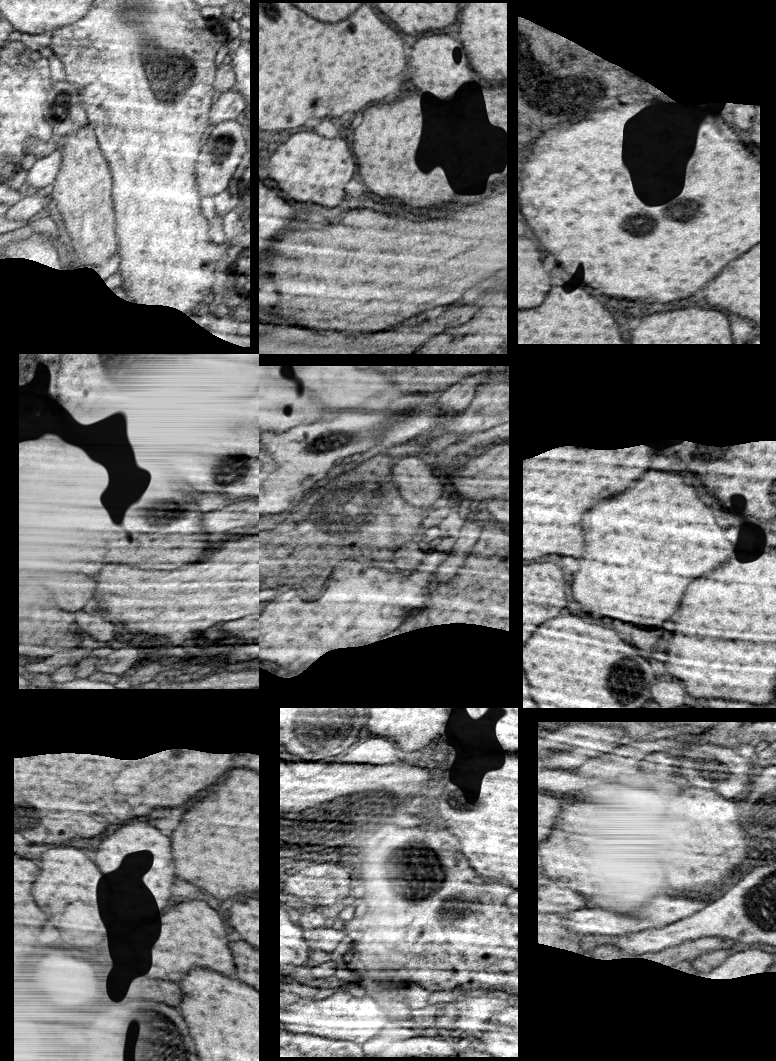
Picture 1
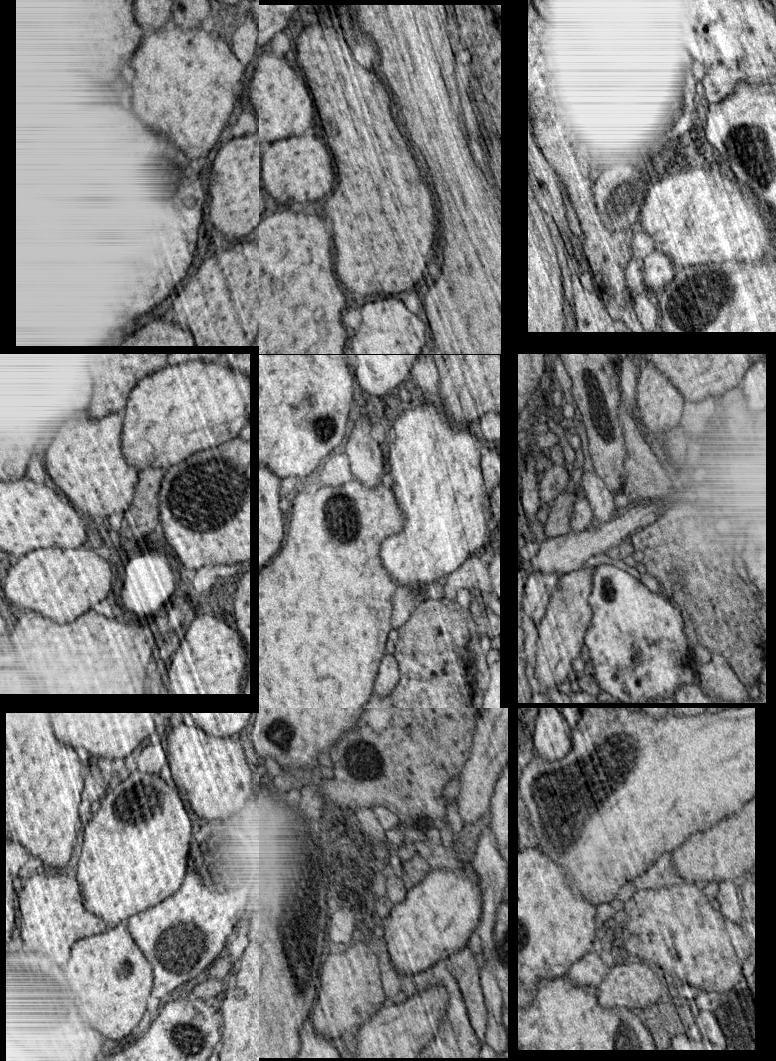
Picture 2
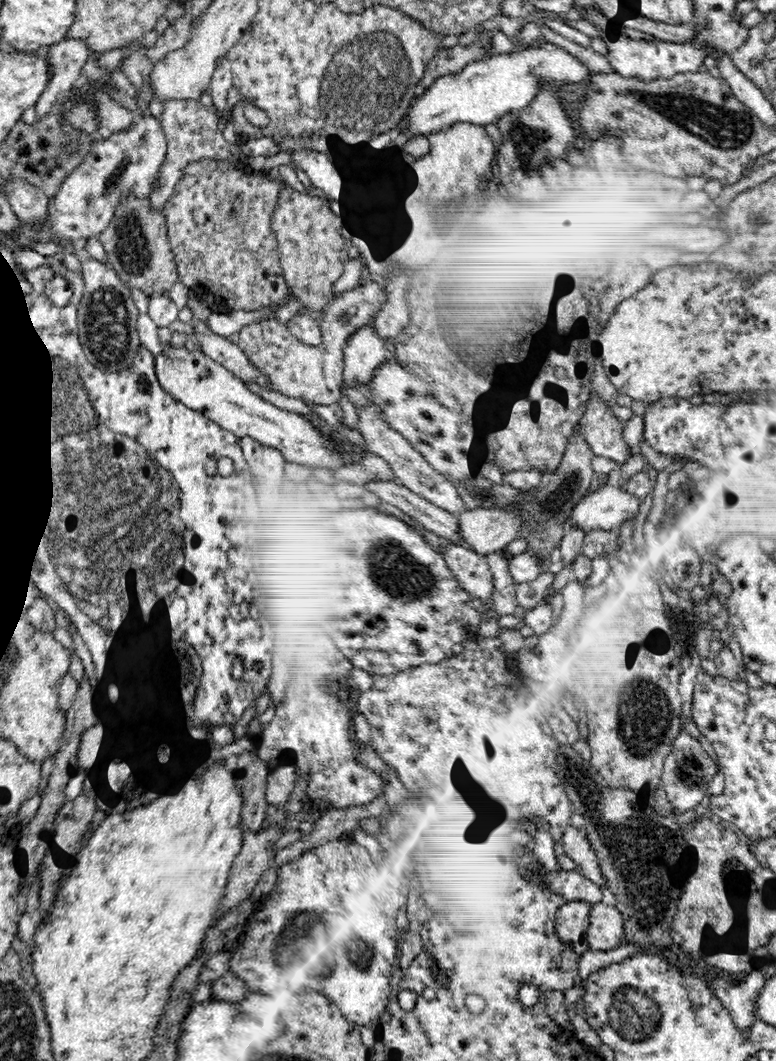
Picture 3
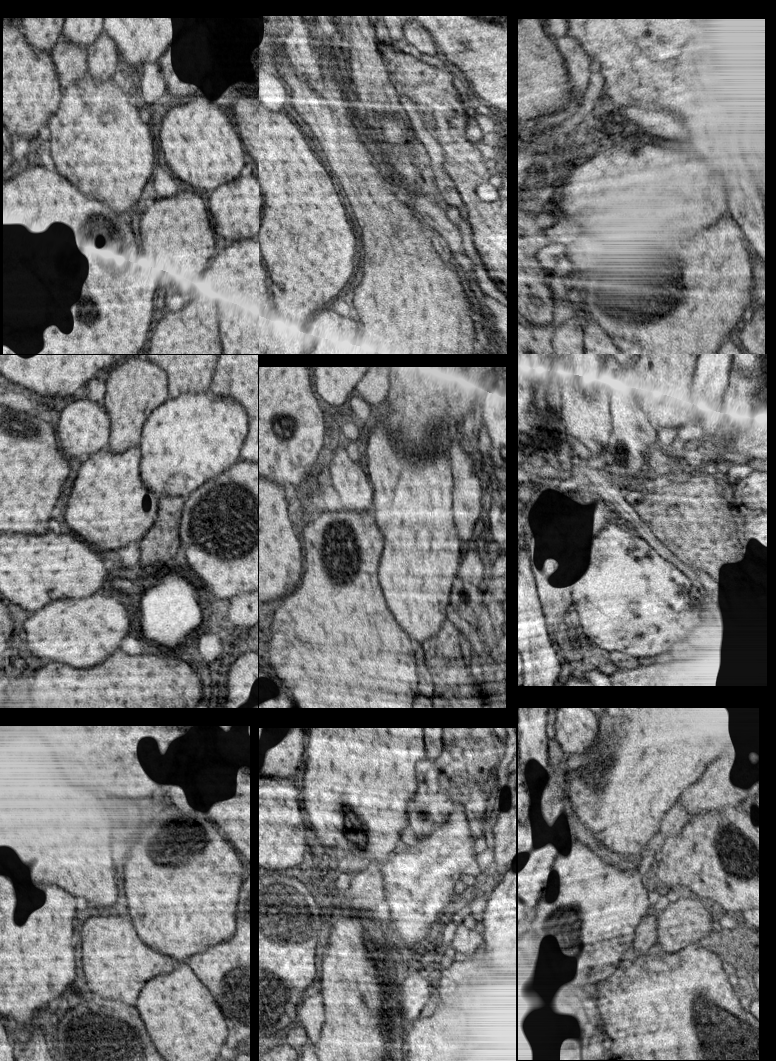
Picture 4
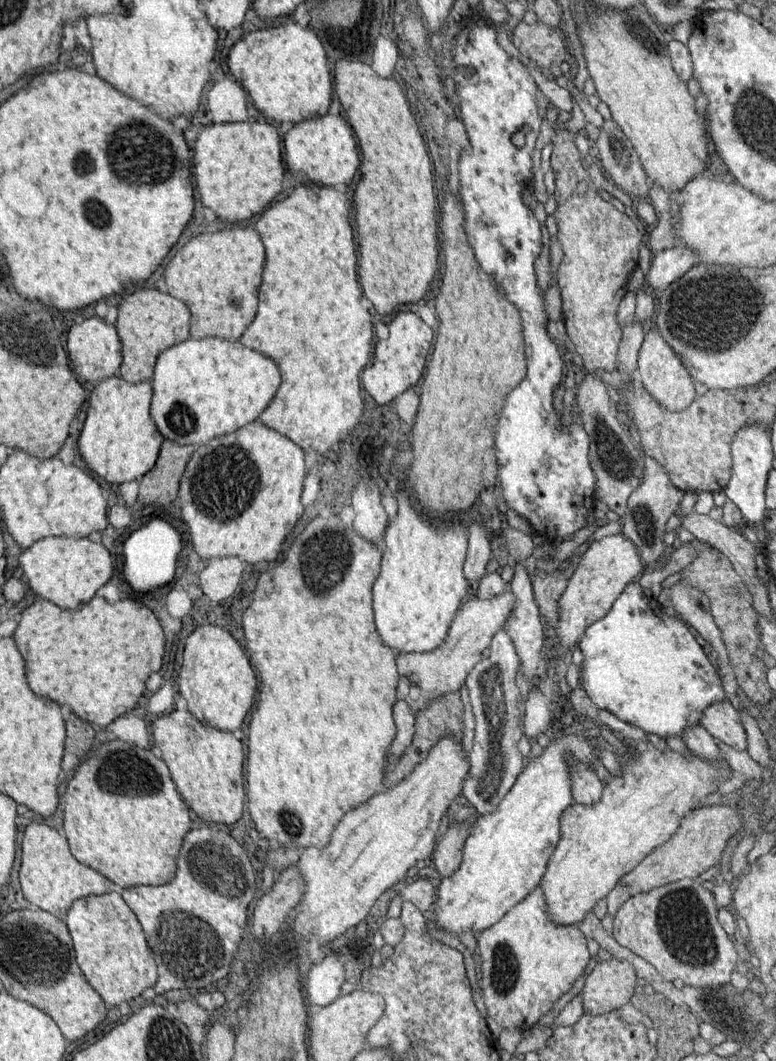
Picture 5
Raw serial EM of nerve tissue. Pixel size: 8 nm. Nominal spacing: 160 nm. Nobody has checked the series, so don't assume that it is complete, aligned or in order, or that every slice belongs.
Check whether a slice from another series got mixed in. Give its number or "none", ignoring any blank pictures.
3

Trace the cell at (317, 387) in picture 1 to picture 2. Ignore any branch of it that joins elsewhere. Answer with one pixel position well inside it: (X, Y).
(539, 589)

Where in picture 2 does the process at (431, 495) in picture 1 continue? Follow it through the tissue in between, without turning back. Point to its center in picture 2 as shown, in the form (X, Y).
(565, 554)

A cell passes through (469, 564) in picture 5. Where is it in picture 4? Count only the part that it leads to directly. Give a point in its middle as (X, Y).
(467, 492)

